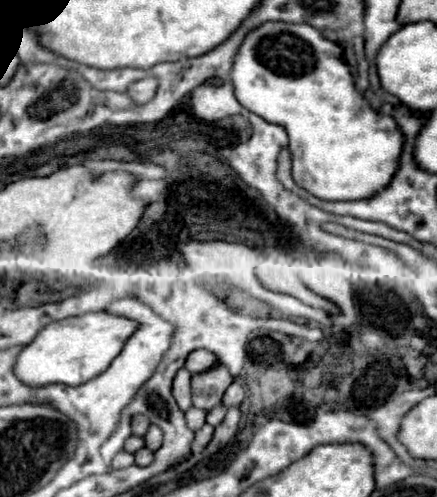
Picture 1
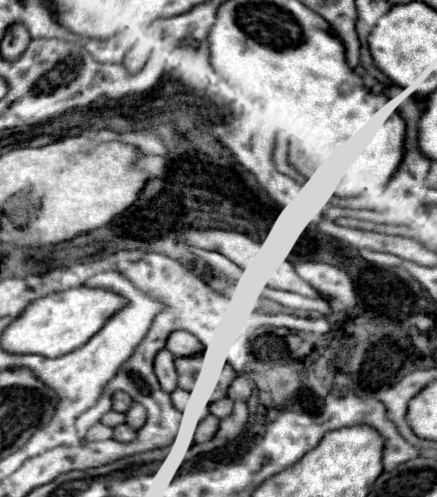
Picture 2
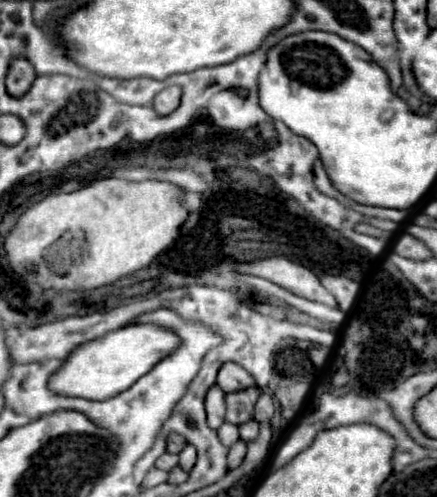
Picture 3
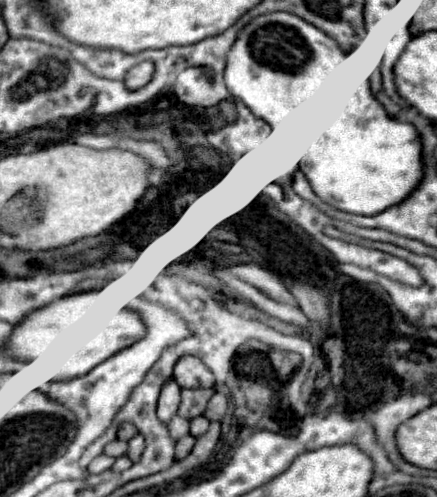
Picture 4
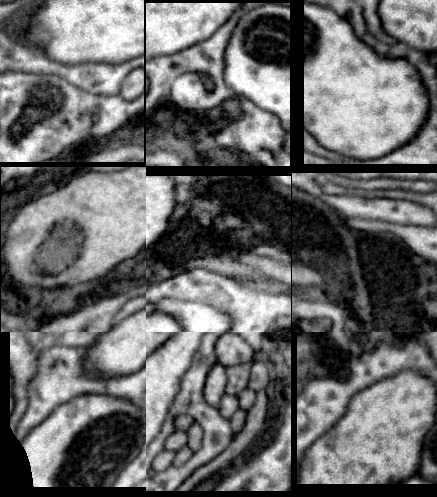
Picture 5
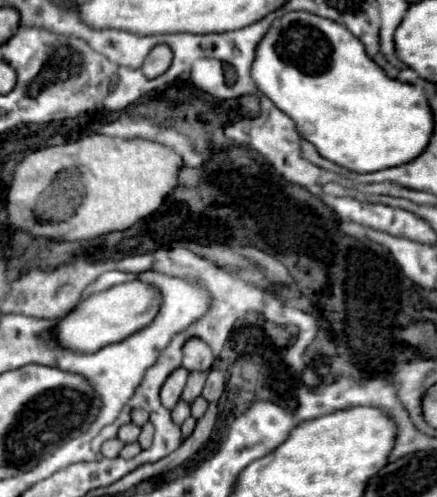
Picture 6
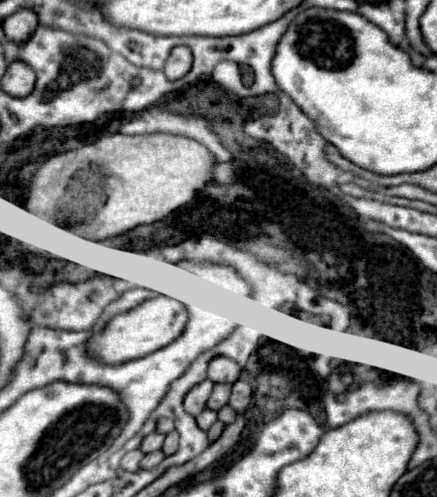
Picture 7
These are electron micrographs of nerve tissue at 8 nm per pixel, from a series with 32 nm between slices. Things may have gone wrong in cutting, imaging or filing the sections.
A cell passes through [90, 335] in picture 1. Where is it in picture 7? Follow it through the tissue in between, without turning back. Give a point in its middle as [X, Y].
[136, 334]

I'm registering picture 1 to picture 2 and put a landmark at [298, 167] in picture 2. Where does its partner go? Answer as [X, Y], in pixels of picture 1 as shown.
[305, 182]

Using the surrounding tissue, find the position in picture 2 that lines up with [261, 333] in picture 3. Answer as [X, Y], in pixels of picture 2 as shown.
[218, 308]

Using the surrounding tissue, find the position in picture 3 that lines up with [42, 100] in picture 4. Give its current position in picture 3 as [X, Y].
[78, 134]

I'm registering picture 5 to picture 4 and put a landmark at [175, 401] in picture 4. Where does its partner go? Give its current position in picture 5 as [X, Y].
[220, 380]

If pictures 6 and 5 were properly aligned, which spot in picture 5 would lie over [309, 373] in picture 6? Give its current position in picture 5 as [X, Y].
[355, 343]

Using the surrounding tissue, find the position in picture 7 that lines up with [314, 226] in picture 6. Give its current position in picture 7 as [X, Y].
[334, 224]

